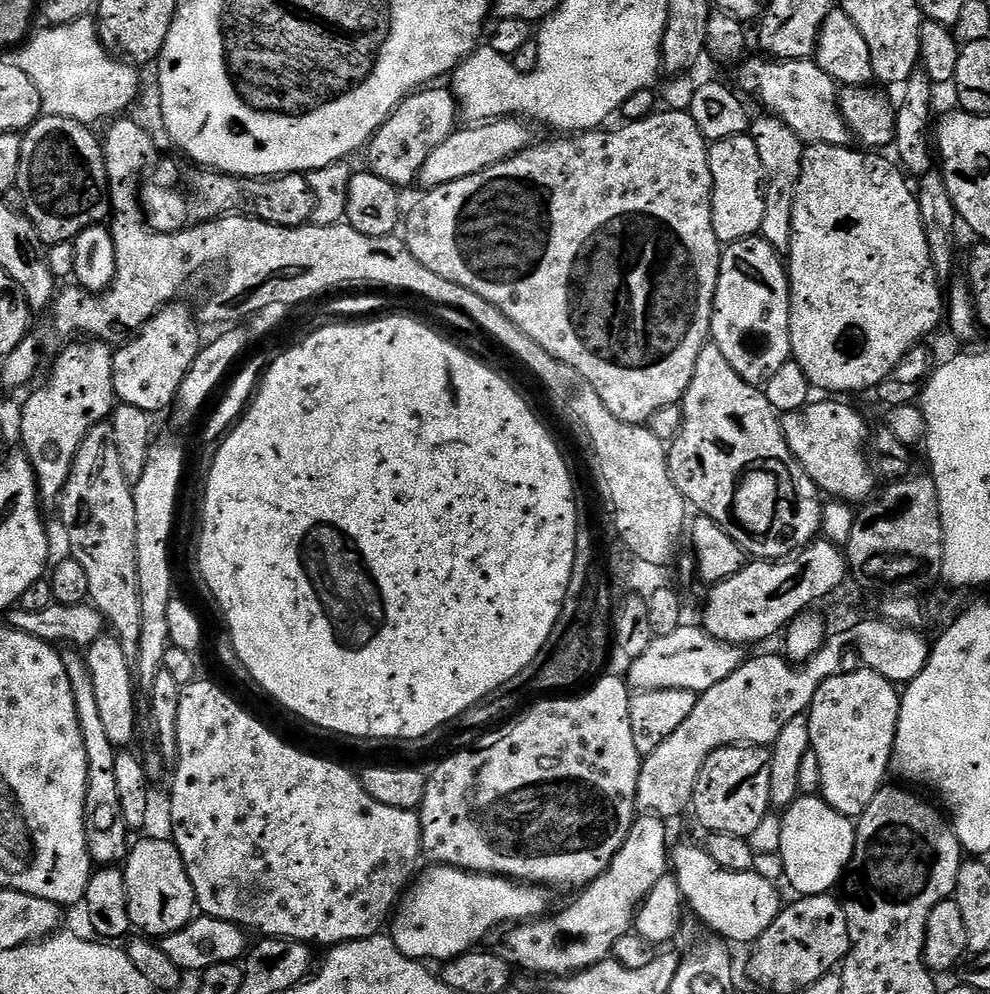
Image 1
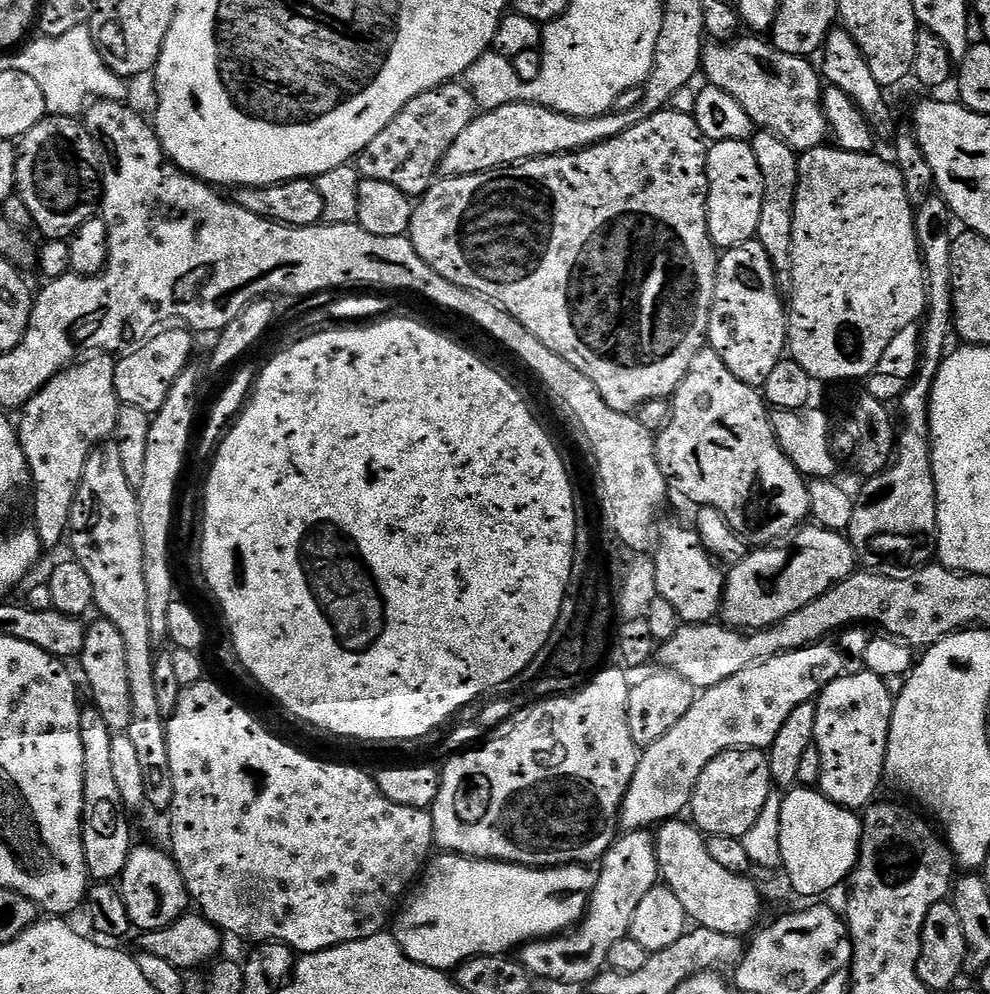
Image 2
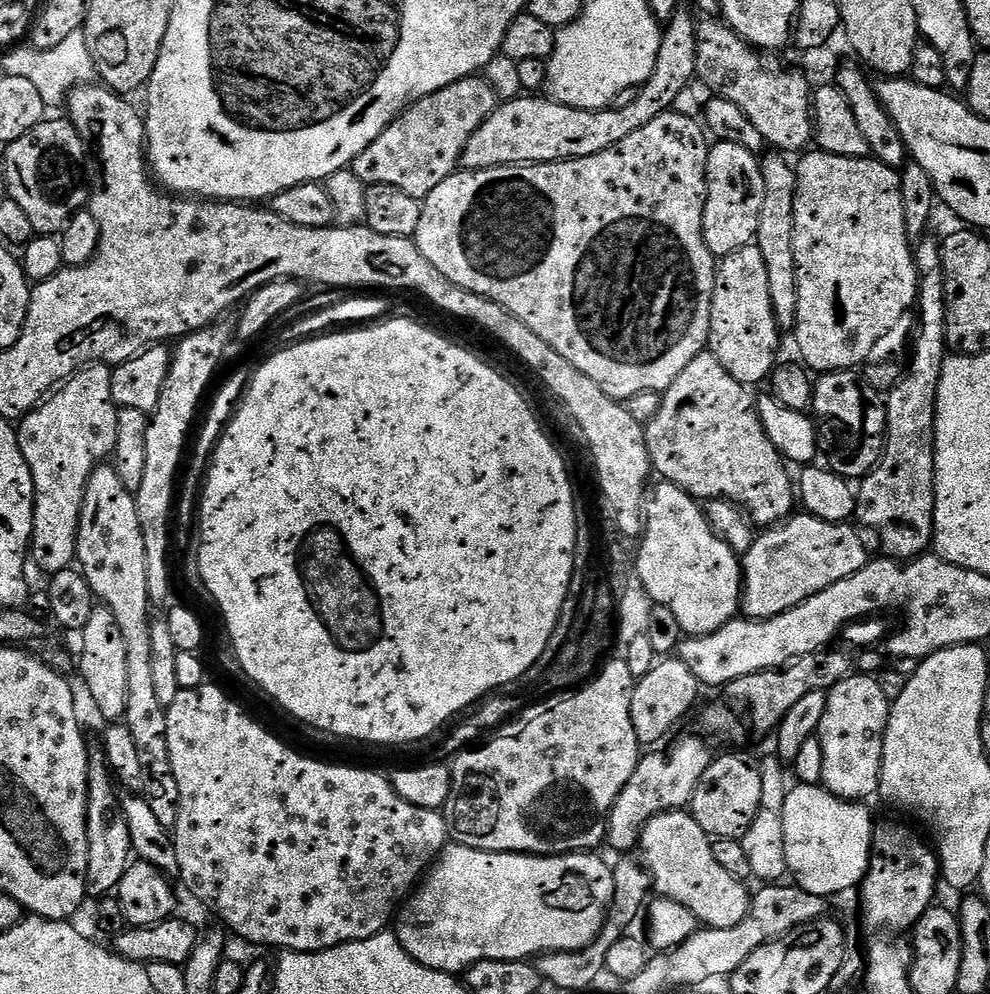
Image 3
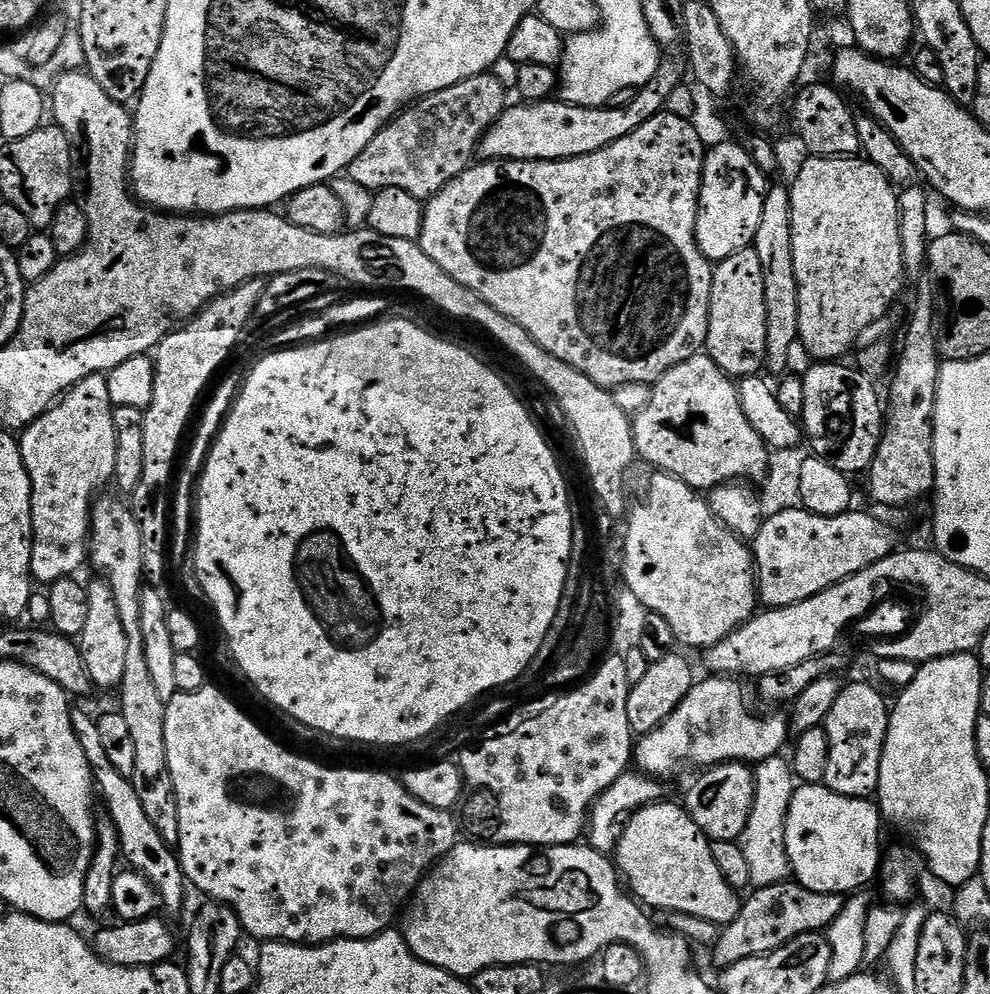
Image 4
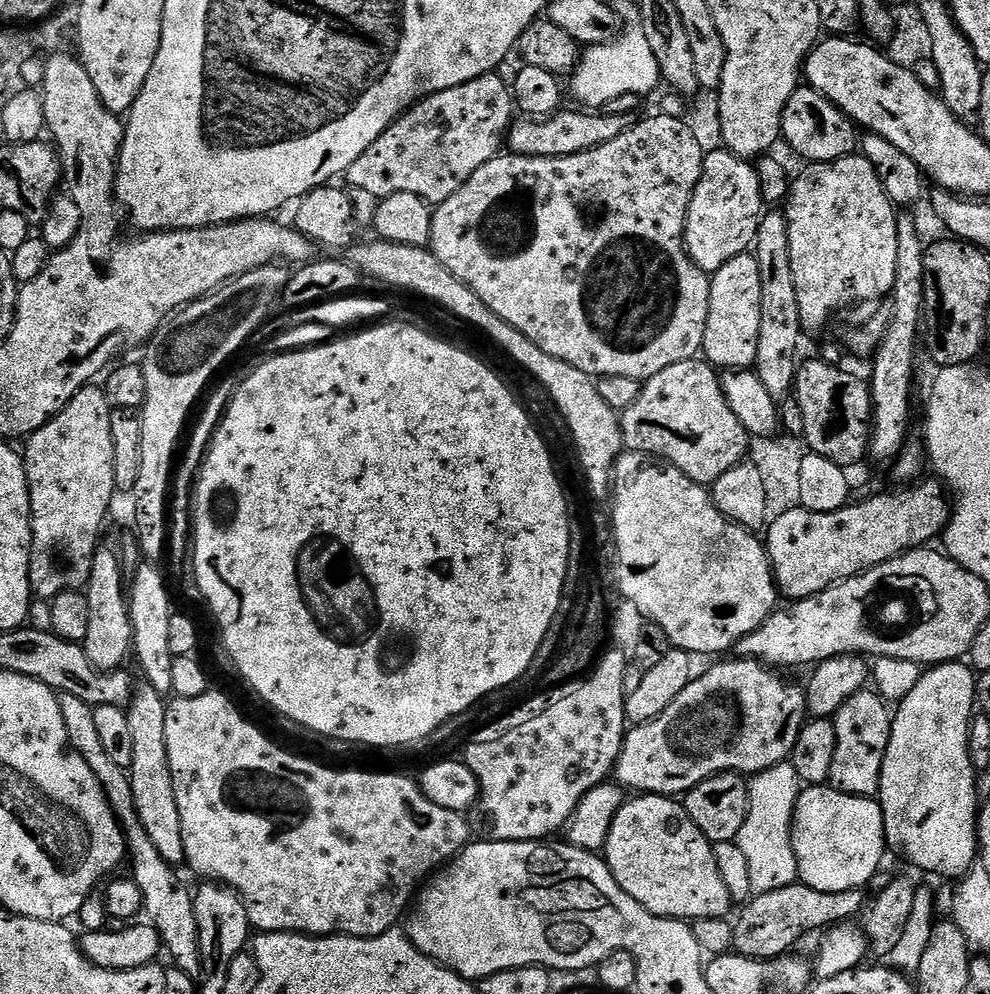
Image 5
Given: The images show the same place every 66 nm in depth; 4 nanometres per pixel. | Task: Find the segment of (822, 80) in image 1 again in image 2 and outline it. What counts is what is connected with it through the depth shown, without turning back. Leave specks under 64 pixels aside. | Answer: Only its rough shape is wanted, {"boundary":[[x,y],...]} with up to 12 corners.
{"boundary":[[744,35],[705,43],[703,79],[796,153],[825,147],[817,65]]}

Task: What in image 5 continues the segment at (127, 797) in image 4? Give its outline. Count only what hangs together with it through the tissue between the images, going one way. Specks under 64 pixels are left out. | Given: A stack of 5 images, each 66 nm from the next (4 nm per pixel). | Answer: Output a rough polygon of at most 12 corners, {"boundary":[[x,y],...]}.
{"boundary":[[60,696],[68,742],[120,821],[130,879],[171,963],[201,975],[194,896],[138,818],[126,769],[102,747],[93,705]]}

